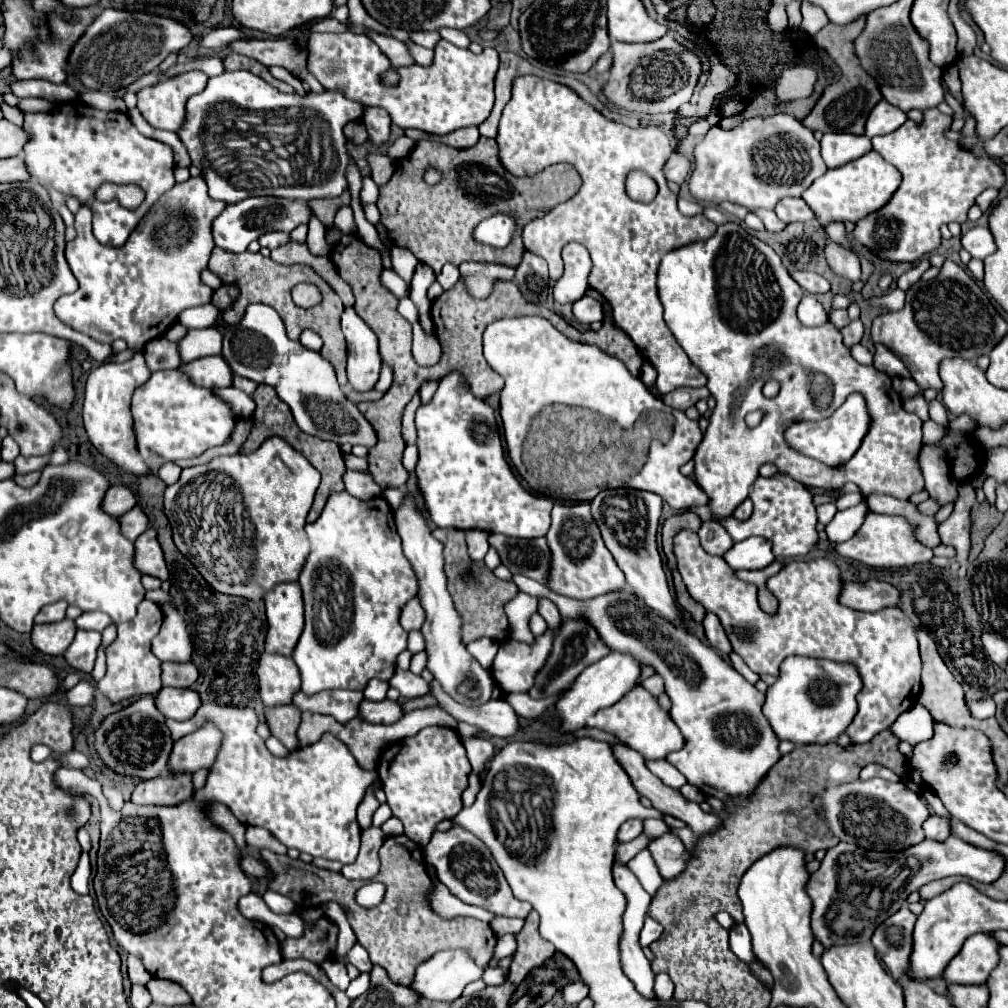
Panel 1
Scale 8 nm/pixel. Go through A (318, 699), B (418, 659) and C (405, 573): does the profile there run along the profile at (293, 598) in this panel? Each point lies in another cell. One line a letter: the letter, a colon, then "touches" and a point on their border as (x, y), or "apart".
A: apart
B: apart
C: touches (304, 616)

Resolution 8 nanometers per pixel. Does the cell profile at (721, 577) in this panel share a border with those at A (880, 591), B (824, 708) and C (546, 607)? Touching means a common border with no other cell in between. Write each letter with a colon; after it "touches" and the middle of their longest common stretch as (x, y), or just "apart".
A: touches (860, 609)
B: touches (834, 660)
C: apart

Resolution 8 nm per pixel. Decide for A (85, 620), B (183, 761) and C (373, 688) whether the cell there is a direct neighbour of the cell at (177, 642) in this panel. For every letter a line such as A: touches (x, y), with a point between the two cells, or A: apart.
A: apart
B: apart
C: apart

